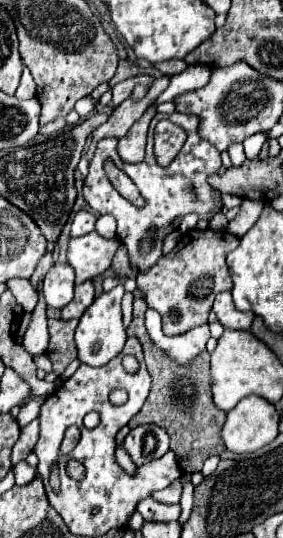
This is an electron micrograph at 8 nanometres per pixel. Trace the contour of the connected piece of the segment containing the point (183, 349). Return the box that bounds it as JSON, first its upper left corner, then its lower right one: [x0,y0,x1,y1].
[145,309,211,365]

